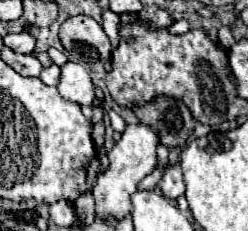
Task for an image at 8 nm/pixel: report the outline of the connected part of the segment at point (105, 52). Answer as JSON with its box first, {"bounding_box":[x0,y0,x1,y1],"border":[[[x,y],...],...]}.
{"bounding_box":[59,16,111,62],"border":[[[73,16],[61,30],[59,38],[63,48],[69,52],[71,62],[105,62],[111,58],[111,44],[101,24],[91,16]]]}

